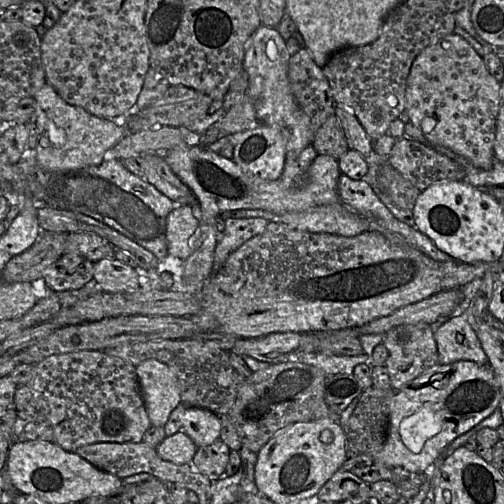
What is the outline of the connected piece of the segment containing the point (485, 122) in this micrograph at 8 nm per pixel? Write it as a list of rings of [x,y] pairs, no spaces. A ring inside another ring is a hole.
[[[455,33],[444,36],[414,59],[406,84],[406,112],[431,146],[446,147],[468,159],[475,167],[488,170],[494,163],[496,121],[502,103],[500,83],[493,78],[473,48]]]

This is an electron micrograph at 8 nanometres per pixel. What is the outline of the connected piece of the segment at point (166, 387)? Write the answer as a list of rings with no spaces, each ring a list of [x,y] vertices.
[[[147,359],[136,366],[136,375],[151,425],[164,427],[171,412],[181,403],[176,373],[159,360]]]

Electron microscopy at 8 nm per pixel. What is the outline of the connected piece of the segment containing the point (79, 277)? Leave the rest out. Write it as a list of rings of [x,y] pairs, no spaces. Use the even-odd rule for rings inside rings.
[[[64,253],[42,276],[52,291],[77,290],[93,278],[95,263],[76,253]]]

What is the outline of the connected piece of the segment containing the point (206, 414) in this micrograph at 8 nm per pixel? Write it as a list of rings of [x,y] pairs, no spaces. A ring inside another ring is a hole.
[[[187,407],[181,415],[181,423],[181,430],[193,440],[197,447],[212,444],[220,437],[219,415],[208,409]]]

